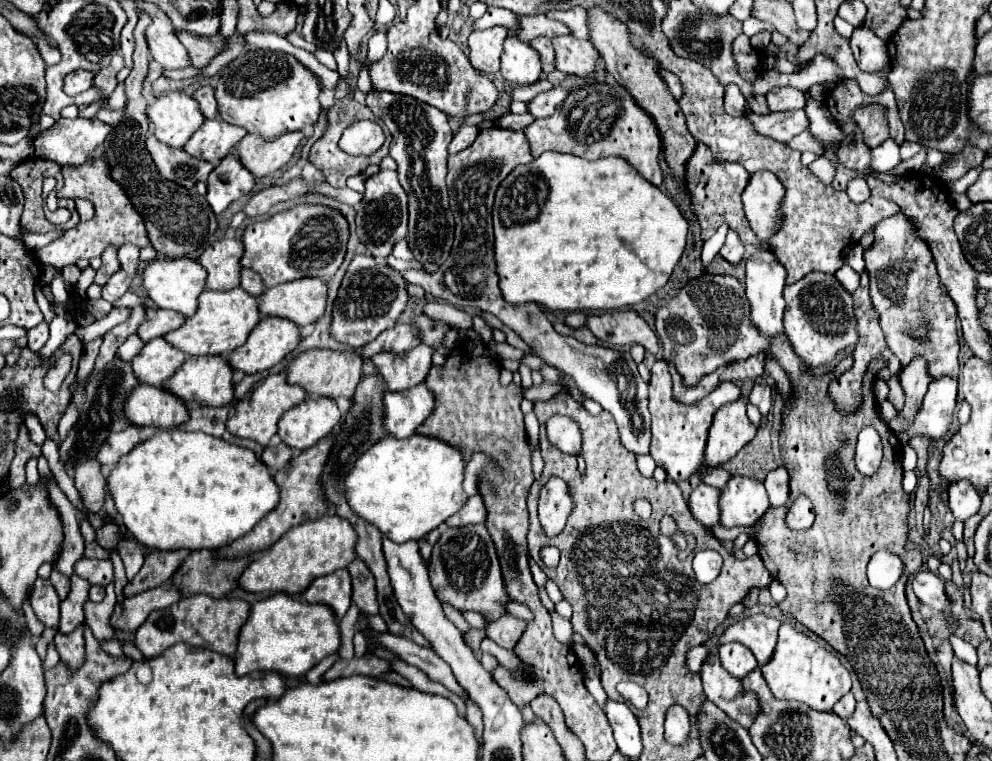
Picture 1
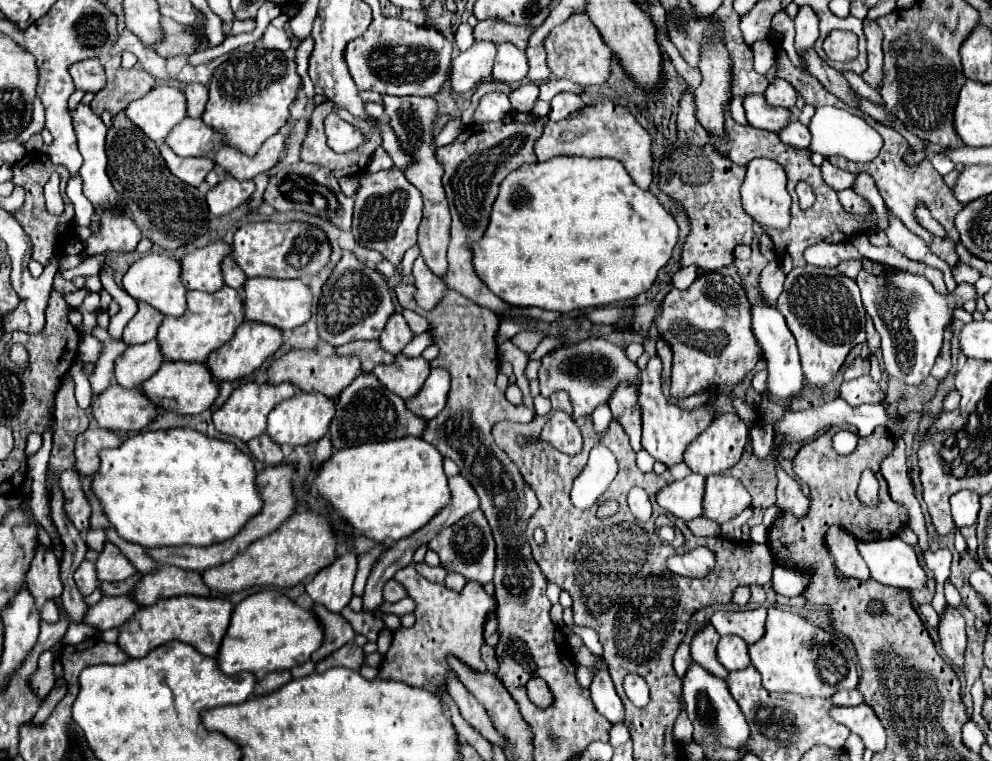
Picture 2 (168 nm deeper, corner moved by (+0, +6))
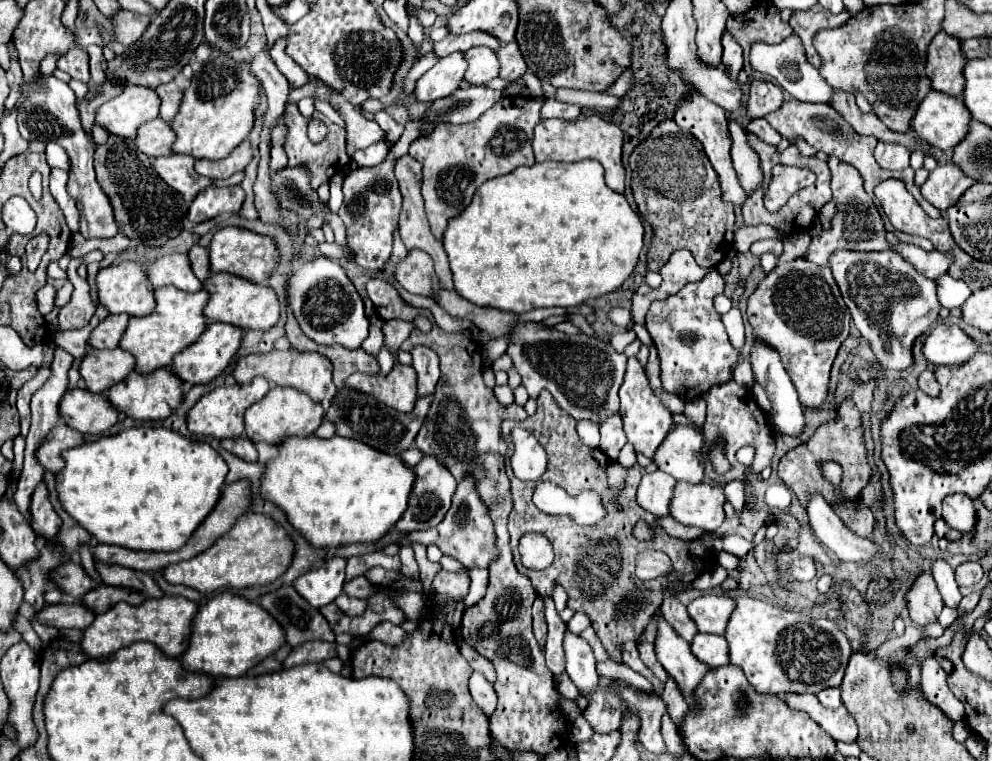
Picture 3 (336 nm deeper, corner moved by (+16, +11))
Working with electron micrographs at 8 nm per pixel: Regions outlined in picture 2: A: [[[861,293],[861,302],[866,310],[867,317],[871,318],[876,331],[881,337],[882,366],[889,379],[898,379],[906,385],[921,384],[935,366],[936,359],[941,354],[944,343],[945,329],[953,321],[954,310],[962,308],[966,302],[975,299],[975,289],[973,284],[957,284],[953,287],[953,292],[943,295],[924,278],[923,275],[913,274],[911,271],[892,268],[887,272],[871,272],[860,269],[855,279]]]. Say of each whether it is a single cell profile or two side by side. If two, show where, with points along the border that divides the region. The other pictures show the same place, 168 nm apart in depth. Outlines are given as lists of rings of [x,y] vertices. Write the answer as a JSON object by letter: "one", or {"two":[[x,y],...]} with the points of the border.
{"A":"one"}

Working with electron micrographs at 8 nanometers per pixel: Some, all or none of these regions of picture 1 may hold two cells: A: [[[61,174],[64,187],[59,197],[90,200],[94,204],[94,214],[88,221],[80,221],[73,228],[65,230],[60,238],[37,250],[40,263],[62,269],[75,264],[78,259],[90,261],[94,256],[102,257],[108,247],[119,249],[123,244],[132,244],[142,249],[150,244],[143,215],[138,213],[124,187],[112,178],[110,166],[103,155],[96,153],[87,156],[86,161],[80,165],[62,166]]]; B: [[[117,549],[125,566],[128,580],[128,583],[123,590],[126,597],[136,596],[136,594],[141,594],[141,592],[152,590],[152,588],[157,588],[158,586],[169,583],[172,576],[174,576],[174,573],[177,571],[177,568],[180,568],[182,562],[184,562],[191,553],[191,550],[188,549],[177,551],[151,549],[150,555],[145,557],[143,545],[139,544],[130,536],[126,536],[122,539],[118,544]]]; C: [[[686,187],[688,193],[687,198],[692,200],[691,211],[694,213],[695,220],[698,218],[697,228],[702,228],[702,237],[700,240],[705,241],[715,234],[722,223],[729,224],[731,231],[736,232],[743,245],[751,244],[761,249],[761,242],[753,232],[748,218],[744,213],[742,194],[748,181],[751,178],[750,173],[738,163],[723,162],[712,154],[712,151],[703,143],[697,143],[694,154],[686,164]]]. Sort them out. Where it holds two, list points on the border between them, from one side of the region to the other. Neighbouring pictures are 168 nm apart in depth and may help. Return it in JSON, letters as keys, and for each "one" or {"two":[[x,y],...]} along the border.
{"A":"one","B":{"two":[[146,557],[134,577],[128,582]]},"C":"one"}

